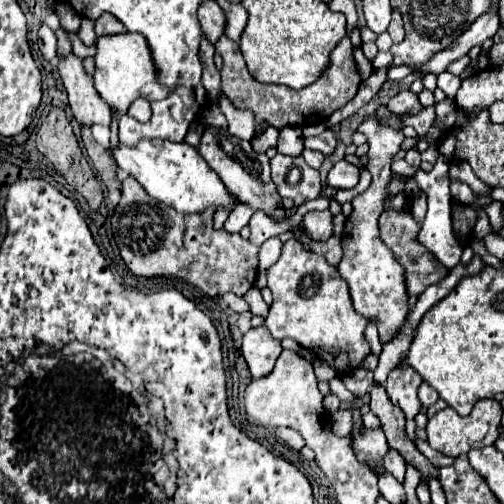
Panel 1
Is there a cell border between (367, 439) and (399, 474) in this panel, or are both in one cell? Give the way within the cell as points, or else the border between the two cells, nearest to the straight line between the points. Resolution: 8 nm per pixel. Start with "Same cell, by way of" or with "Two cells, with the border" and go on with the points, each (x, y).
Two cells, with the border (385, 471), (385, 467), (383, 466), (383, 459), (391, 449)

